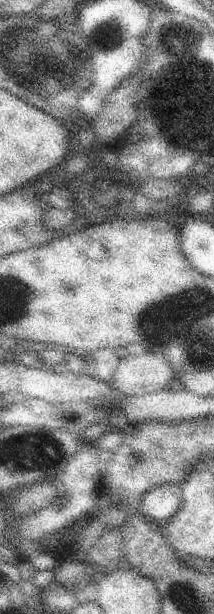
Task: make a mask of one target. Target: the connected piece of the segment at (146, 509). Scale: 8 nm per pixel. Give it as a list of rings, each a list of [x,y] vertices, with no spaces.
[[[170,483],[151,490],[142,499],[140,508],[142,514],[149,520],[155,520],[164,525],[164,522],[166,524],[171,521],[182,505],[182,486]]]

